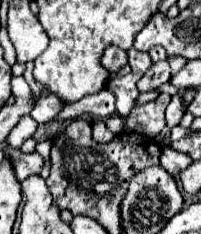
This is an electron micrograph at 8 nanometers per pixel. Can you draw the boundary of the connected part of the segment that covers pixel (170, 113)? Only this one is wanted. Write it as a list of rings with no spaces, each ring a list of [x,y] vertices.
[[[176,94],[171,98],[165,111],[166,125],[169,129],[179,125],[183,117],[183,106],[181,106],[181,95]]]

